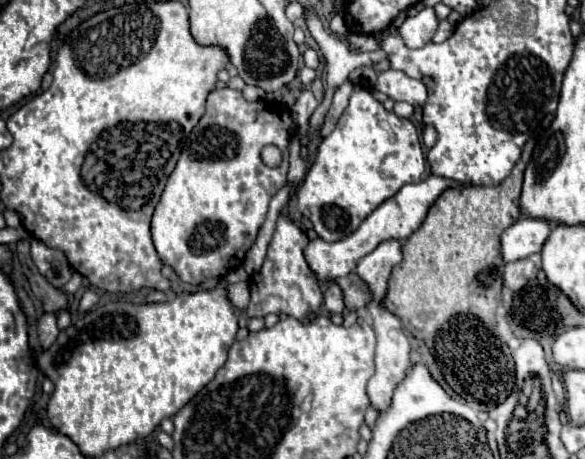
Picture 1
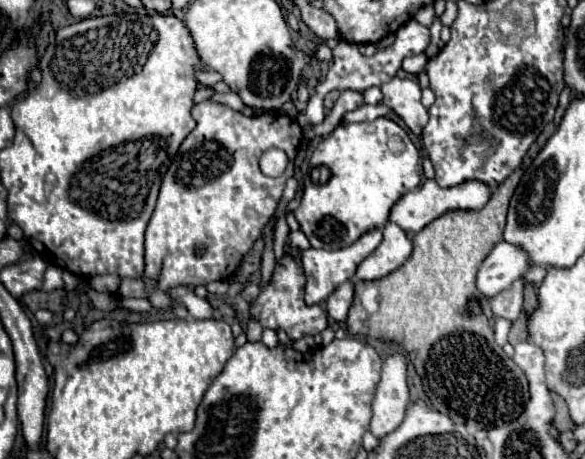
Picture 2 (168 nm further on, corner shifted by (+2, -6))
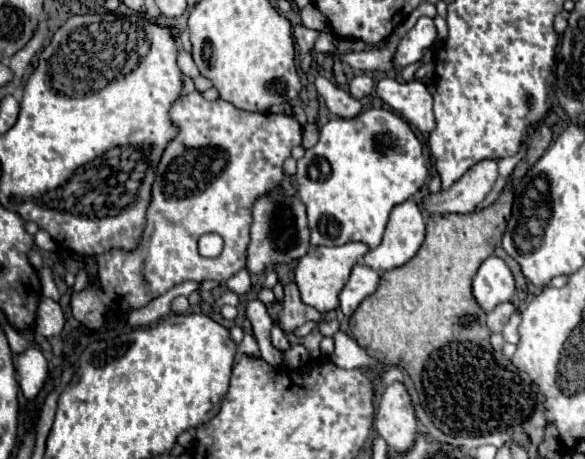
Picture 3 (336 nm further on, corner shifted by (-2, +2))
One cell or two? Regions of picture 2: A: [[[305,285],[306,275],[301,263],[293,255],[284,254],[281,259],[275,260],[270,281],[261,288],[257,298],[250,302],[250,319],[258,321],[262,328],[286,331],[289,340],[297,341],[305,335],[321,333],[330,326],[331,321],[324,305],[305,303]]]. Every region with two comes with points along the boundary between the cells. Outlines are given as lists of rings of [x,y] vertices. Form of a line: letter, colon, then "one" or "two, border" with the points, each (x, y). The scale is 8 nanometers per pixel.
A: one

